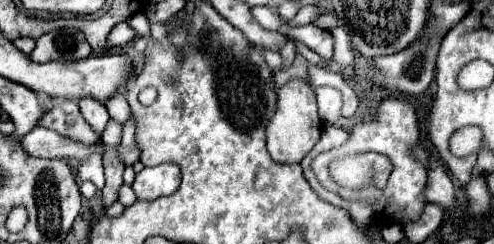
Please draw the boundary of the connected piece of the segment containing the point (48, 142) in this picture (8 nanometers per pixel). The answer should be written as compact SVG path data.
M35 127L31 133L27 133L21 139L21 147L33 155L33 157L43 157L43 159L53 159L53 157L63 157L63 159L77 159L83 161L91 153L105 153L105 147L101 141L93 145L83 145L79 141L73 141L69 137L63 137L61 133L55 133L45 127Z

